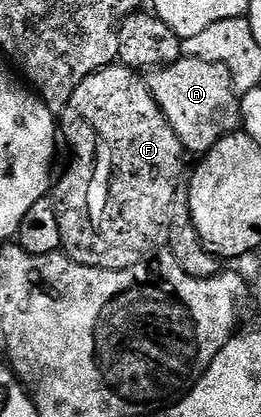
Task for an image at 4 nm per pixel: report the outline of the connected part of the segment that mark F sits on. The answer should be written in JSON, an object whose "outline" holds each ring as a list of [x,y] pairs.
{"outline":[[[120,63],[87,75],[87,79],[75,87],[75,95],[71,95],[71,103],[65,108],[64,120],[69,125],[77,125],[77,141],[81,144],[73,149],[65,178],[55,185],[64,252],[77,264],[96,269],[126,269],[142,264],[147,254],[141,249],[147,248],[149,241],[168,242],[175,220],[173,204],[181,181],[181,160],[187,157],[179,135],[175,135],[169,120],[155,103],[148,80],[138,70]]]}

